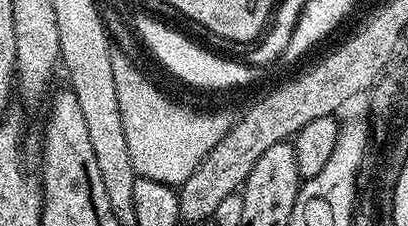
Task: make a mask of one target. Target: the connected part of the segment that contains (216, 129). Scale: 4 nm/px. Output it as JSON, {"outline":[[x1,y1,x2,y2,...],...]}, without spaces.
{"outline":[[121,54,113,55,113,82,117,82,117,106,121,110,121,126,125,128,125,143,129,146,129,158,133,158,136,177,172,186,183,184,228,130,229,120,221,113,194,112,162,96]]}

